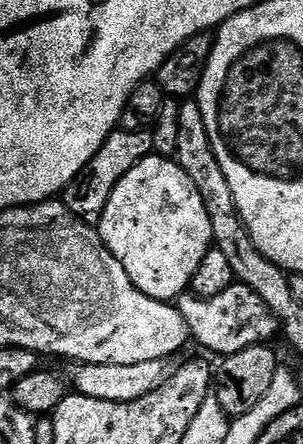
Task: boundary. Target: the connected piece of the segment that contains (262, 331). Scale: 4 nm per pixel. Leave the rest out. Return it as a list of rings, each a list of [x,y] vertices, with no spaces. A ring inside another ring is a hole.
[[[235,282],[214,297],[198,297],[185,294],[175,301],[175,308],[182,314],[188,327],[189,337],[197,340],[204,348],[217,352],[217,357],[233,356],[247,348],[254,348],[268,342],[272,335],[277,335],[278,325],[274,314],[244,284]]]

